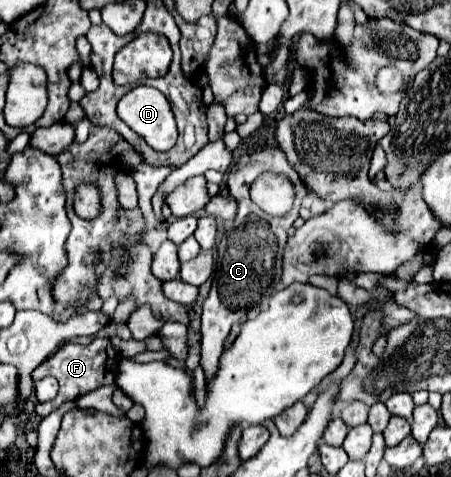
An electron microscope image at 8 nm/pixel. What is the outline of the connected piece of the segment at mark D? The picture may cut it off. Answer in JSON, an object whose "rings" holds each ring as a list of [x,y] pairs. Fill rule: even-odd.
{"rings":[[[136,86],[132,88],[128,94],[122,96],[122,100],[118,102],[118,116],[120,120],[124,120],[138,136],[142,136],[154,150],[170,150],[176,144],[176,122],[170,110],[170,102],[166,100],[166,96],[150,86]]]}

